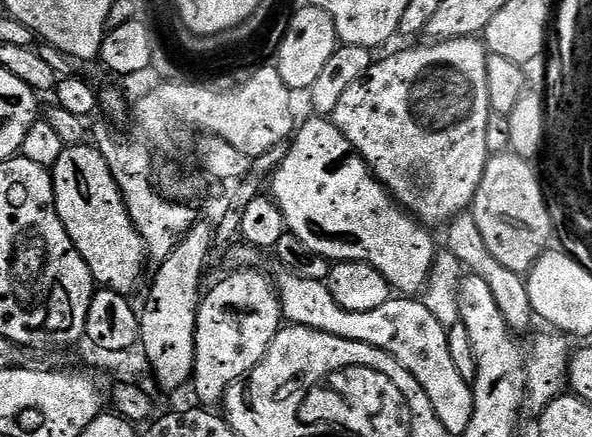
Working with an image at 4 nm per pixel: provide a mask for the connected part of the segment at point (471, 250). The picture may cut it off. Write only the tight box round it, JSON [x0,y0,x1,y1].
[446,212,536,332]

